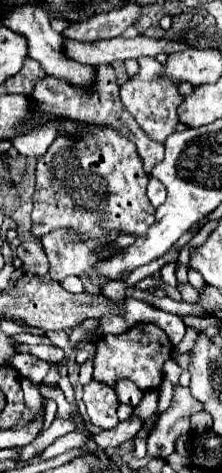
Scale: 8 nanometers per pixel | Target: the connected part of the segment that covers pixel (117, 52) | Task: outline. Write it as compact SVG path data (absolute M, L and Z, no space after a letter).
M141 34L133 40L119 36L111 40L99 40L95 44L83 44L83 42L65 38L63 46L67 48L67 56L71 56L71 60L79 60L81 64L87 64L87 66L111 64L115 60L127 60L127 58L139 58L139 56L157 56L159 52L171 54L171 52L189 48L185 42L165 40L165 38L147 38Z

